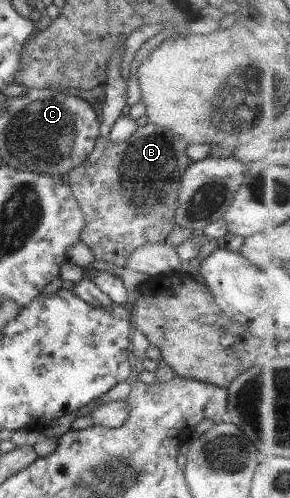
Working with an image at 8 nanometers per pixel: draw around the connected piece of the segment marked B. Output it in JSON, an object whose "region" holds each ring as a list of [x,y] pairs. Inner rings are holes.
{"region":[[[147,122],[143,126],[138,126],[124,142],[111,143],[107,137],[99,136],[83,164],[67,172],[64,179],[85,220],[78,240],[91,250],[94,259],[122,267],[135,248],[165,241],[166,236],[174,228],[172,217],[178,185],[183,172],[191,163],[185,155],[186,147],[186,141],[178,134]]]}

